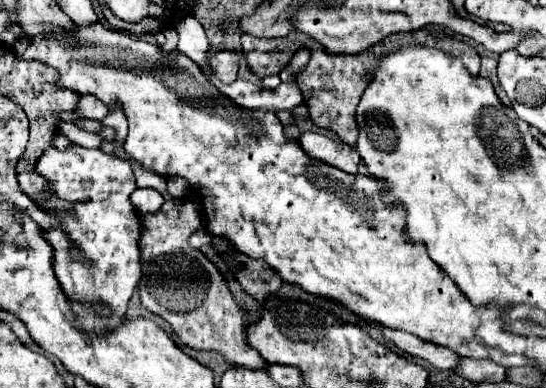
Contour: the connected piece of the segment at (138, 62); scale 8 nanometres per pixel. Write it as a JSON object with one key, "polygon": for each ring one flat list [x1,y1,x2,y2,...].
{"polygon":[[102,23,78,25,78,29,68,35,24,37,28,49,22,57,56,67,60,73,60,87,72,89,80,97,94,95,108,105,110,111,114,105,120,105,128,119,124,151,162,177,184,177,192,191,202,199,206,229,214,237,230,241,240,253,266,261,284,277,284,281,298,283,314,295,330,297,362,319,412,333,422,341,448,347,462,357,490,357,490,347,476,335,476,329,482,322,500,317,502,311,494,303,484,307,472,305,454,281,430,261,422,245,410,245,410,241,402,237,400,229,406,213,402,207,388,207,382,203,382,181,364,175,348,175,306,157,296,141,286,141,282,123,274,113,238,107,222,95,186,55,162,55,158,45,112,31]]}

